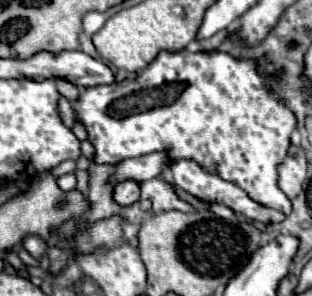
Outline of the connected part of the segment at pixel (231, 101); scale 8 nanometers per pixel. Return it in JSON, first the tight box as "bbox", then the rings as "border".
{"bbox":[72,52,296,212],"border":[[[160,52],[134,80],[124,80],[110,86],[82,88],[72,102],[74,116],[86,126],[88,140],[96,154],[96,164],[116,164],[128,156],[144,156],[158,150],[172,152],[172,160],[190,158],[200,166],[220,174],[224,180],[236,182],[256,202],[290,212],[290,200],[276,186],[276,166],[284,160],[290,146],[290,132],[296,126],[294,114],[272,96],[268,96],[264,78],[256,72],[252,62],[236,60],[228,54],[214,52]]]}

